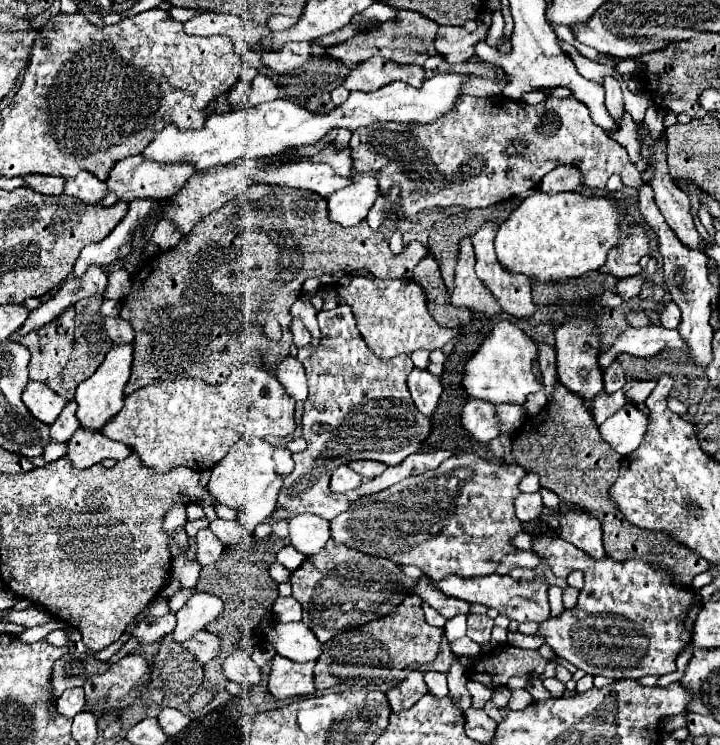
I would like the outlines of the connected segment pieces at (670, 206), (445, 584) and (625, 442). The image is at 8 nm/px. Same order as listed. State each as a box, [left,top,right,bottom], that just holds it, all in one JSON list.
[[639,124,701,250],[431,574,549,622],[599,404,647,456]]

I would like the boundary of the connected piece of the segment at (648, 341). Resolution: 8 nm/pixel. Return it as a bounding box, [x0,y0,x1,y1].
[599,326,687,370]

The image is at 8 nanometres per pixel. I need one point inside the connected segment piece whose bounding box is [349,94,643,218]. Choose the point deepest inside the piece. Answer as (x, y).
(489, 149)

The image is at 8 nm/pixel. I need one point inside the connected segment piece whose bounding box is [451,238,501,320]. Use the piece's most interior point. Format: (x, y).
(469, 292)

